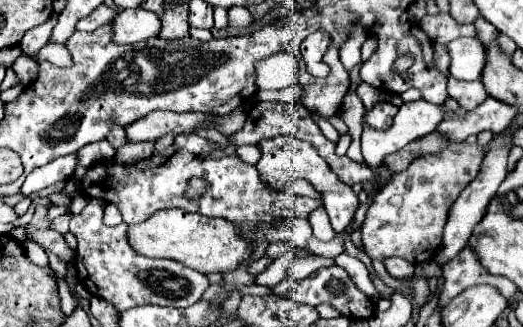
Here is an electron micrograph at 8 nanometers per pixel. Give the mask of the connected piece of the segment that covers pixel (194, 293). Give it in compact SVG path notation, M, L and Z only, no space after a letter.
M89 199L87 207L71 217L71 233L77 239L75 267L79 281L91 295L97 295L127 311L139 305L167 305L167 307L189 307L197 303L207 289L207 277L171 259L151 259L135 253L127 243L127 225L107 227L103 223L103 199Z

